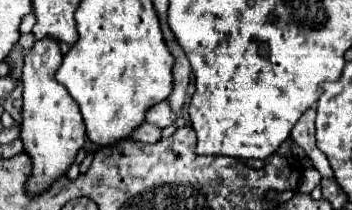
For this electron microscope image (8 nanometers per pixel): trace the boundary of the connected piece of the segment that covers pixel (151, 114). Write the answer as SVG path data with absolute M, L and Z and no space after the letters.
M162 101L162 103L154 105L152 109L148 109L146 121L152 123L152 125L156 125L156 127L162 127L164 129L164 127L168 127L168 125L174 123L174 111L170 111L168 101Z

